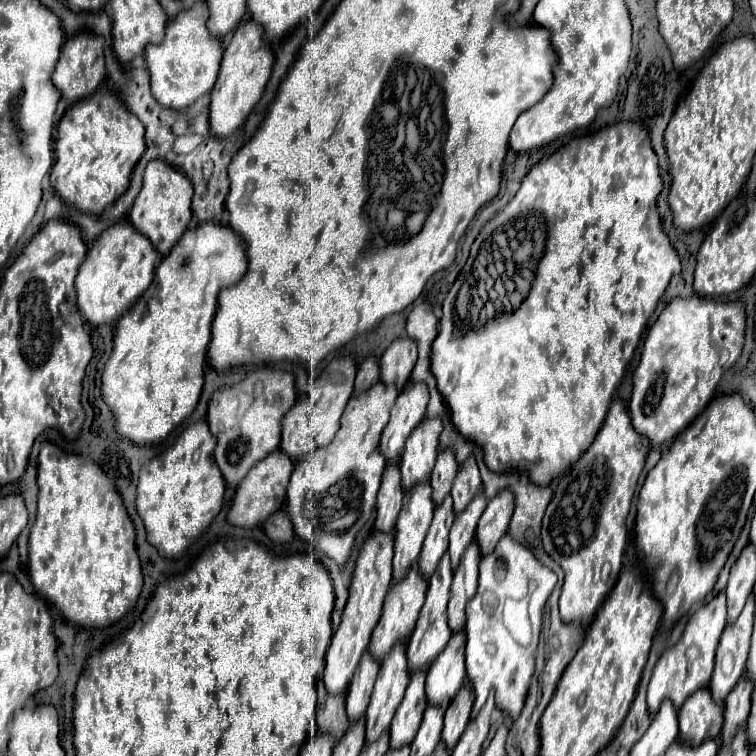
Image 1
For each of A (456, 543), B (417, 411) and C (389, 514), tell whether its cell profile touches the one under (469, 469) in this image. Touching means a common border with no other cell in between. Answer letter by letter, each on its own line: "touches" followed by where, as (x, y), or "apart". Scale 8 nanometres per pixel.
A: touches (469, 502)
B: apart
C: apart

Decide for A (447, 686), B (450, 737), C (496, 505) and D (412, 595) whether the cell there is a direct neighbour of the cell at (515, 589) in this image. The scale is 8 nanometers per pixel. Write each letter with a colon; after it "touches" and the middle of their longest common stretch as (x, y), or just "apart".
A: touches (465, 670)
B: touches (473, 695)
C: touches (495, 546)
D: apart

